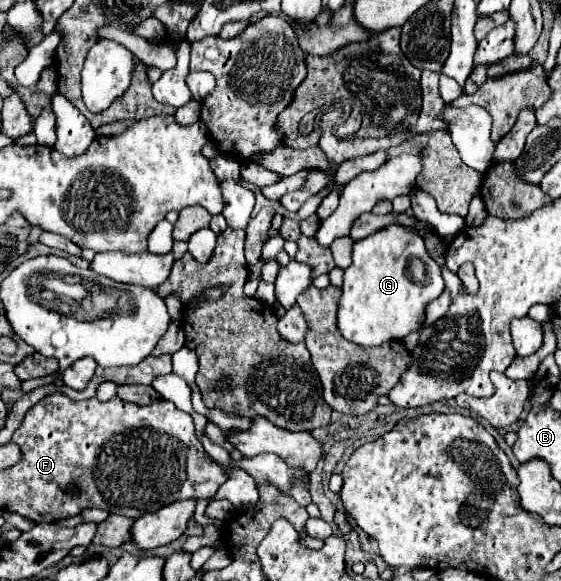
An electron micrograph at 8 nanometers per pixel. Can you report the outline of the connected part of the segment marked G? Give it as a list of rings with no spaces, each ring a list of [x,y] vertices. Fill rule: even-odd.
[[[390,224],[358,242],[354,242],[352,252],[352,264],[344,272],[344,284],[342,284],[342,298],[338,308],[338,328],[346,336],[346,340],[352,340],[362,346],[380,346],[388,340],[402,340],[412,330],[418,330],[424,322],[424,310],[426,306],[436,300],[446,290],[442,268],[434,262],[434,258],[428,254],[424,246],[424,238],[400,224]],[[410,273],[420,273],[420,280],[413,281]]]

